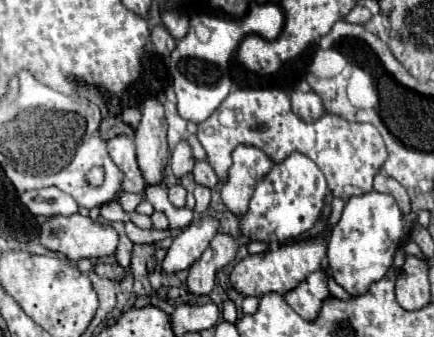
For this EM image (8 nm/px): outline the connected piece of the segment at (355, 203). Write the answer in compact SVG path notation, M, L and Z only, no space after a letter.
M369 192L351 196L345 202L341 222L337 222L327 240L327 264L333 280L343 286L351 296L361 296L369 284L381 280L393 266L395 250L409 238L409 228L417 222L417 212L403 214L389 194Z

